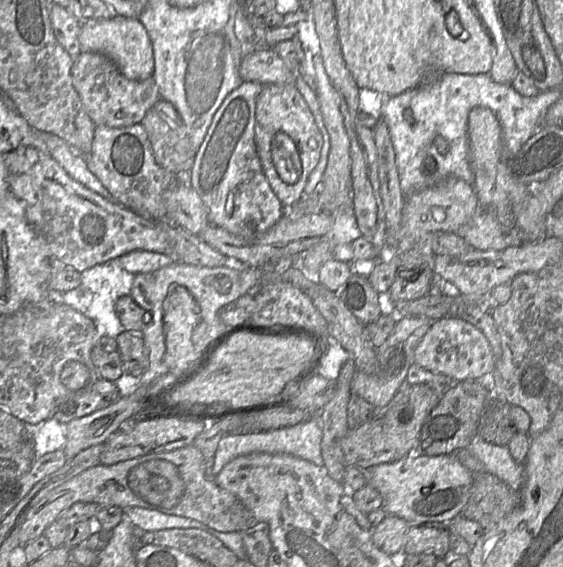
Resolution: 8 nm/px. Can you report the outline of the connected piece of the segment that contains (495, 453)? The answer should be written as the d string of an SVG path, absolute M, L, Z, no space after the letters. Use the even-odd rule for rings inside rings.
M476 435L467 447L468 450L482 463L485 471L497 476L501 481L515 490L519 490L525 480L524 463L516 462L507 446L488 443Z

